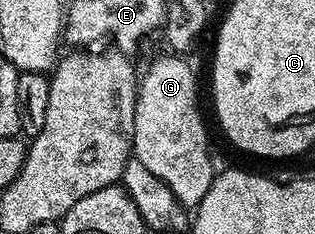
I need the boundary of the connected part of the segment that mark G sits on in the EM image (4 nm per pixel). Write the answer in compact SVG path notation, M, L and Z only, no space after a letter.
M168 53L160 59L155 59L147 67L147 72L142 72L137 83L135 93L135 124L133 125L133 157L145 165L181 201L181 205L194 209L209 193L209 185L215 180L217 167L211 164L211 147L207 144L207 127L203 124L203 115L199 112L199 87L195 84L195 71L179 59L178 54Z

